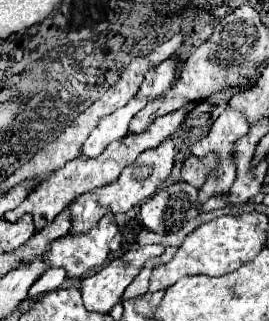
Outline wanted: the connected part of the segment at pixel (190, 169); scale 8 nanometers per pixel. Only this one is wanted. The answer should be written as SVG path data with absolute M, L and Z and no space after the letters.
M190 155L182 167L182 181L200 189L200 185L204 183L204 177L208 177L208 169L214 169L214 167L216 167L216 157L208 157L208 161L198 161L198 157Z

